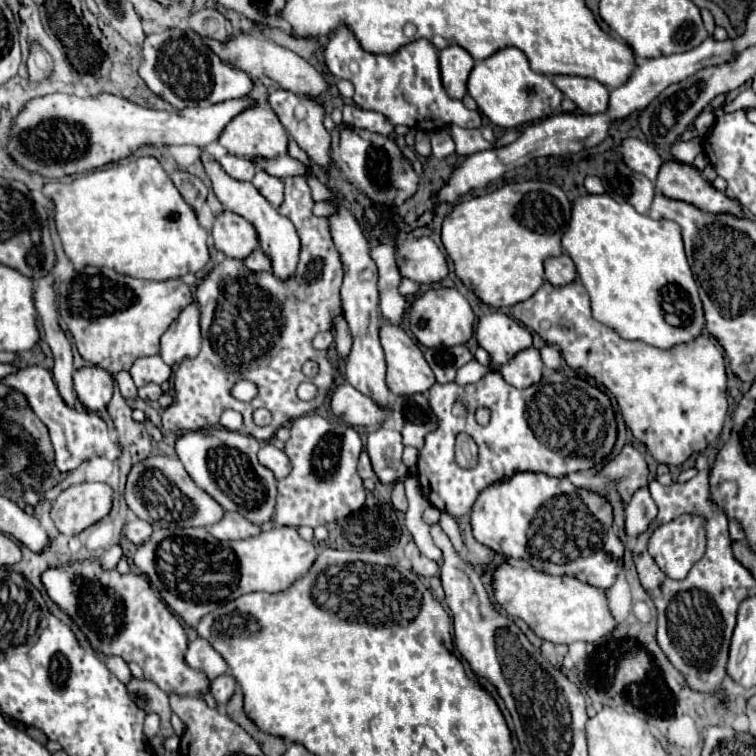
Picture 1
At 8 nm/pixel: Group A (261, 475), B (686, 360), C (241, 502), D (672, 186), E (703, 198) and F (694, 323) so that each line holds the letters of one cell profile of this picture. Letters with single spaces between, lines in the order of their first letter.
A C
B
D E
F

